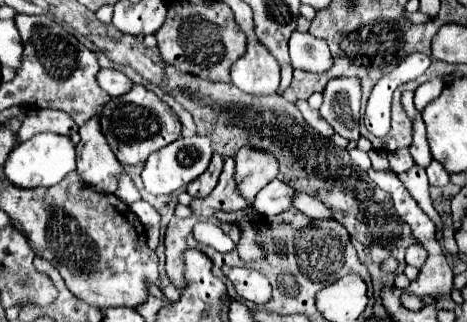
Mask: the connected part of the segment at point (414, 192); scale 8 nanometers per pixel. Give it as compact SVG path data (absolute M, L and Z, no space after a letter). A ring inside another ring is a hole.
M413 166L407 174L397 174L399 179L407 186L407 190L420 208L430 217L437 227L444 225L440 214L434 209L429 193L429 181L425 170Z

